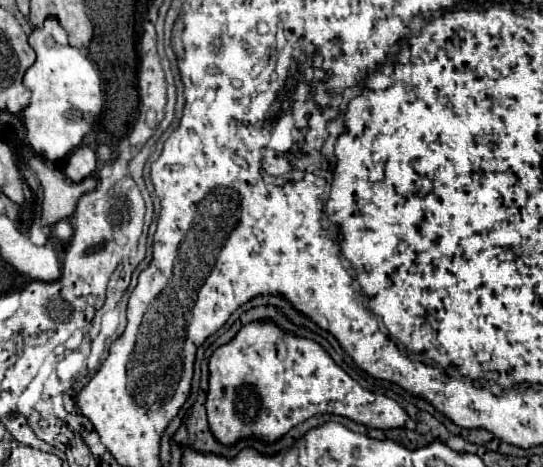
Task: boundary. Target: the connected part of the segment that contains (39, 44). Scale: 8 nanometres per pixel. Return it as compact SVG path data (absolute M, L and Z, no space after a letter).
M47 17L43 27L35 27L29 35L29 45L35 49L37 59L35 63L25 71L23 83L31 89L31 101L23 109L23 123L27 129L27 139L31 147L47 161L59 161L65 159L83 139L83 135L91 129L91 123L87 121L89 115L99 115L104 106L102 78L94 65L93 61L87 56L86 52L71 47L67 41L65 29L59 25L57 19Z

